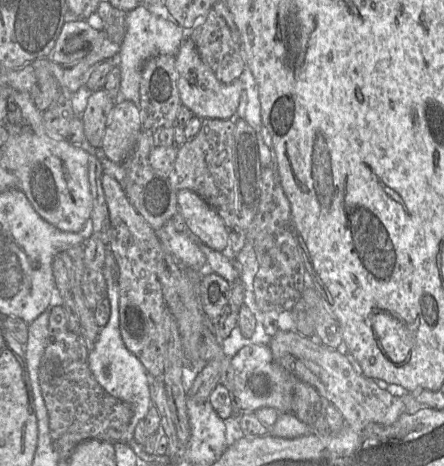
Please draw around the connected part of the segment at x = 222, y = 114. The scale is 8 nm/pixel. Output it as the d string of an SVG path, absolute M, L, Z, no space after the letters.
M187 37L181 44L176 58L176 69L179 74L178 91L182 105L201 119L230 119L237 111L243 84L238 78L231 83L220 82L213 70L200 58L194 42Z

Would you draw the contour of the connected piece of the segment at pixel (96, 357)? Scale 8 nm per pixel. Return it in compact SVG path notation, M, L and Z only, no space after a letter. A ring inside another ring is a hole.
M110 250L106 255L103 273L107 282L107 298L111 304L111 313L108 323L99 332L94 349L89 352L88 364L94 378L106 392L131 405L133 416L129 425L137 425L140 420L145 418L153 404L150 396L150 377L141 361L126 348L121 337L118 271L115 258Z

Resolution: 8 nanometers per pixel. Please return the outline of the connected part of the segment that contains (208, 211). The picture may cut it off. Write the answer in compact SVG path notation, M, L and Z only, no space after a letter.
M181 189L177 205L187 227L202 243L218 252L227 247L228 228L202 197L189 189Z

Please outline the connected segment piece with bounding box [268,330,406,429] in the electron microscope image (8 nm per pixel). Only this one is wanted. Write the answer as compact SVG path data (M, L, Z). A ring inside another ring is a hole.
M295 330L277 331L270 338L268 346L277 364L315 388L322 398L339 410L345 423L354 429L363 428L370 423L391 425L406 412L402 397L380 388L374 379L357 372L345 355L320 344L314 337L305 337Z

